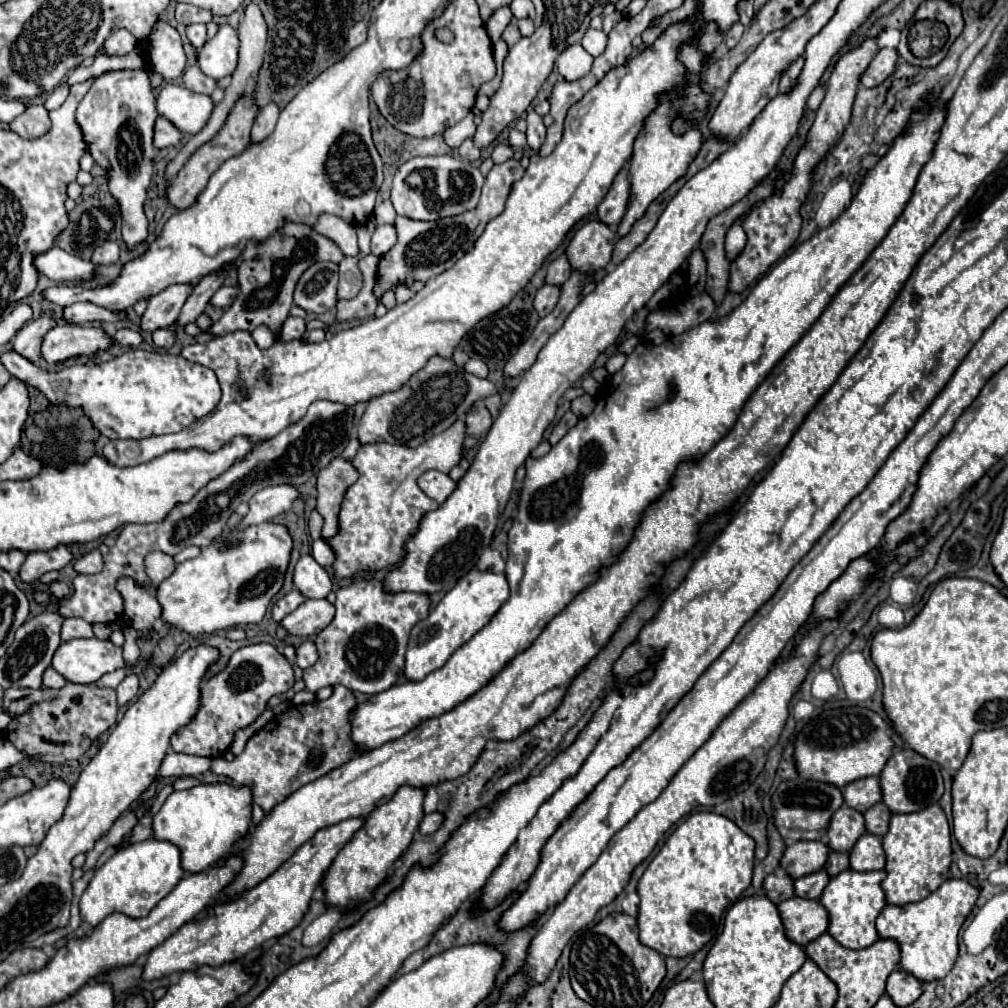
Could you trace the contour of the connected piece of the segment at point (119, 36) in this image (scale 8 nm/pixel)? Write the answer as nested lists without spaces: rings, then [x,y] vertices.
[[[119,28],[105,40],[103,48],[105,48],[105,54],[109,54],[109,56],[125,56],[125,54],[133,52],[135,44],[137,44],[137,38],[131,32],[127,32],[125,28]]]

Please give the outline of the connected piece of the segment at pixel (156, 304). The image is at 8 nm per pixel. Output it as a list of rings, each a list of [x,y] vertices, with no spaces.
[[[173,284],[163,292],[149,298],[149,306],[141,318],[141,330],[153,332],[157,328],[165,328],[177,320],[183,304],[187,302],[193,284]]]

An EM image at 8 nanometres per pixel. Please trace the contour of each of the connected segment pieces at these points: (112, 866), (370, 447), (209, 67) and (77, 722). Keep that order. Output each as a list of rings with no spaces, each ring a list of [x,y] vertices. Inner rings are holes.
[[[153,838],[135,842],[113,854],[99,870],[95,870],[95,876],[81,896],[81,918],[89,924],[89,928],[95,928],[113,912],[121,912],[129,918],[145,918],[185,876],[179,858],[181,852],[177,846]]]
[[[459,420],[455,426],[449,426],[443,434],[429,438],[417,448],[389,442],[363,444],[359,448],[353,458],[353,466],[359,470],[359,480],[347,490],[341,504],[337,536],[327,540],[337,554],[333,568],[339,578],[353,576],[361,570],[393,568],[405,558],[405,544],[419,532],[421,518],[441,506],[423,494],[417,486],[417,478],[427,470],[449,474],[461,460],[463,438],[465,424]]]
[[[223,24],[219,32],[207,40],[207,44],[199,50],[199,68],[203,74],[221,80],[237,68],[237,50],[239,50],[239,38],[237,32]]]
[[[73,684],[59,690],[51,688],[9,688],[3,696],[5,712],[11,714],[11,722],[1,730],[3,738],[21,750],[29,760],[47,764],[61,764],[81,758],[91,742],[107,732],[117,722],[117,694],[113,688],[99,688],[95,684]]]

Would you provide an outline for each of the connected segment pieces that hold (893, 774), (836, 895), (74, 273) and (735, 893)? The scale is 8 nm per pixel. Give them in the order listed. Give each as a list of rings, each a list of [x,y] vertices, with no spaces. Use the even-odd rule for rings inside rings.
[[[911,748],[895,752],[885,764],[879,778],[881,778],[883,802],[889,806],[891,812],[917,812],[931,804],[937,804],[943,796],[943,778],[939,764],[917,754]]]
[[[845,870],[843,874],[837,874],[831,878],[831,882],[827,884],[823,896],[819,898],[819,902],[827,908],[829,912],[829,928],[827,932],[843,946],[859,950],[859,948],[867,948],[871,944],[875,944],[877,940],[881,940],[877,928],[875,928],[875,920],[879,916],[879,912],[887,906],[887,898],[885,898],[885,890],[881,886],[881,882],[887,878],[885,870],[877,870],[877,872],[857,872],[857,870]]]
[[[51,248],[47,254],[35,258],[35,266],[53,282],[85,282],[95,276],[97,266],[65,250]]]
[[[691,814],[663,844],[639,880],[639,940],[661,956],[685,958],[721,934],[725,910],[751,884],[755,842],[725,816]]]

